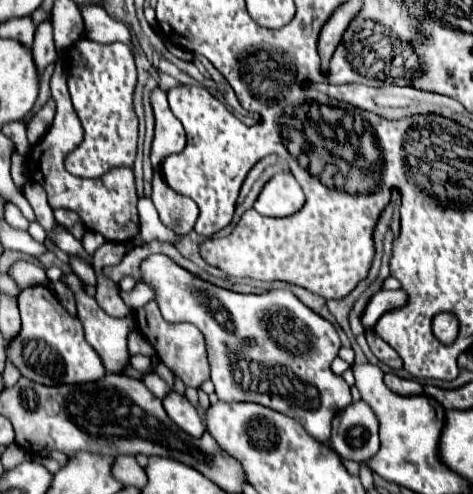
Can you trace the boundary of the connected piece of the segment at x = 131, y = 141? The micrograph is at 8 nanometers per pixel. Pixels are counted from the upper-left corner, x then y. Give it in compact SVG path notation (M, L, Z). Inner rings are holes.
M81 37L67 50L70 64L69 93L73 107L83 123L85 139L83 143L69 153L65 159L65 169L83 179L95 179L105 175L115 167L133 169L137 157L137 115L133 107L133 93L137 87L137 67L135 59L125 43L97 43L89 37Z

